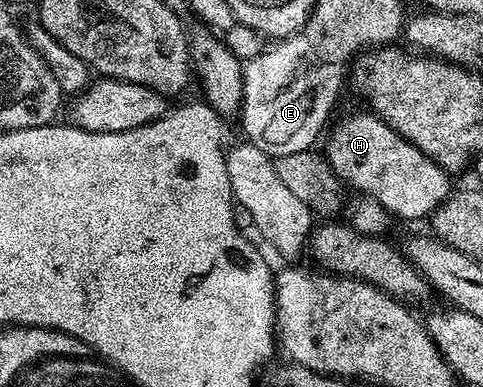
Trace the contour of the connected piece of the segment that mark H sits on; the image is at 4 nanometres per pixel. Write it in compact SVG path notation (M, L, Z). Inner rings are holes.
M375 114L367 115L352 116L329 134L328 164L347 187L349 184L357 193L377 200L397 221L431 217L450 195L449 173L422 154L418 146L402 138L385 120Z

